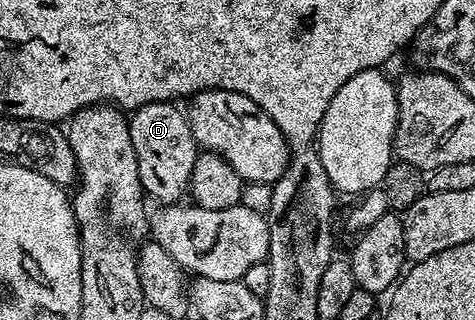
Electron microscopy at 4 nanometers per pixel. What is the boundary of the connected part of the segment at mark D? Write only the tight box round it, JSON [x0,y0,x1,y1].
[128,100,199,202]

